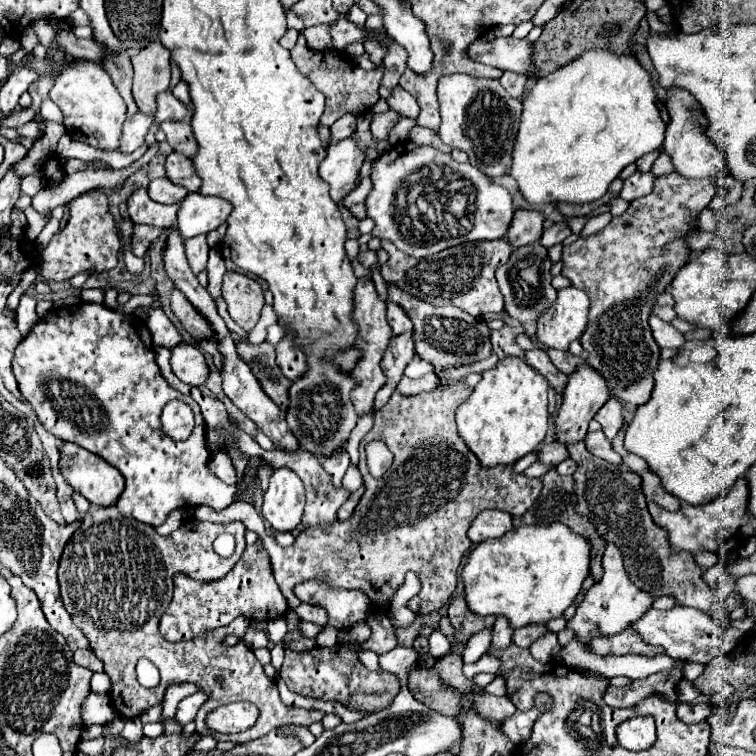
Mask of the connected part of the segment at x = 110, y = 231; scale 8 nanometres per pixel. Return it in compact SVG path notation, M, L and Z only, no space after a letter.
M88 190L84 194L80 194L78 198L74 198L70 202L70 220L68 220L68 226L60 232L60 234L54 234L48 248L44 250L44 268L42 268L42 276L46 280L70 280L72 276L76 276L78 272L82 270L88 270L88 268L96 268L98 272L102 270L110 270L116 266L116 256L118 256L118 250L120 250L120 238L118 238L118 230L116 230L116 222L108 210L108 198L102 190Z

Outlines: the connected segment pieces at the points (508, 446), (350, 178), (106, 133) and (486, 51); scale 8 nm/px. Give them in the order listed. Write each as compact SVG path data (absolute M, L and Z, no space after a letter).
M508 356L482 372L482 380L456 412L458 434L482 466L512 464L532 452L548 430L548 380L522 358Z
M356 138L330 144L326 158L320 164L320 176L330 184L330 198L340 204L348 196L360 178L360 166L366 158L366 150Z
M82 60L72 68L66 68L50 90L50 100L62 110L62 124L72 140L88 144L98 152L120 150L120 132L126 120L126 104L116 90L112 78L96 62Z
M496 38L492 42L476 40L468 48L468 56L476 62L500 68L500 70L512 70L526 76L534 76L532 72L532 42L528 38Z

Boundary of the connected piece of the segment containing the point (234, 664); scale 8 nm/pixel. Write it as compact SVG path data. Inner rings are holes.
M106 506L88 512L82 520L82 526L72 534L72 540L68 540L58 568L60 596L74 624L88 638L92 652L104 662L104 672L112 682L110 698L122 718L136 718L150 706L160 704L166 686L176 682L196 682L202 692L210 696L210 700L198 710L198 716L194 718L196 732L202 736L212 732L204 720L206 714L218 706L242 700L254 704L260 710L258 722L246 732L212 732L214 738L222 742L248 742L268 734L282 724L310 726L324 718L324 712L290 708L280 700L276 682L264 674L264 668L256 660L254 652L242 642L246 626L250 624L248 618L236 618L228 626L216 628L214 632L188 642L176 644L160 636L158 620L172 598L172 574L184 572L201 582L223 578L240 560L246 548L244 534L246 528L242 522L216 526L212 522L200 522L192 518L184 522L174 534L158 536L152 526L120 516L116 506ZM218 532L228 532L236 538L236 550L228 558L218 556L212 548ZM230 634L238 636L240 642L226 648L224 638ZM140 658L148 658L160 670L160 684L156 688L144 688L136 680L134 668Z

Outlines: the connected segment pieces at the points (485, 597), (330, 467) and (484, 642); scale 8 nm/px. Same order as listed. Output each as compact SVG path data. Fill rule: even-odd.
M560 522L522 526L506 532L500 538L480 542L470 552L468 564L462 570L466 602L470 610L480 616L486 616L486 614L506 616L512 628L560 618L582 590L582 582L588 576L590 548L592 546L588 544L588 540L584 540L584 536L576 536L576 532L568 532L568 526Z
M342 452L340 456L332 456L332 458L328 458L328 460L324 462L324 470L332 476L332 482L334 482L336 486L340 486L340 480L342 480L348 464L350 464L350 458L348 458L346 452Z
M484 629L473 635L467 642L466 650L462 654L464 663L476 662L484 653L486 653L491 645L492 629Z

